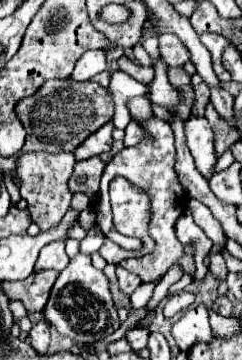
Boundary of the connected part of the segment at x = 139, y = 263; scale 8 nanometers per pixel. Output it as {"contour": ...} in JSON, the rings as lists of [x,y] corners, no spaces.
{"contour":[[[147,118],[147,120],[135,120],[135,122],[143,128],[145,140],[141,140],[133,148],[123,148],[119,154],[115,154],[107,162],[100,180],[97,202],[93,206],[95,216],[97,216],[97,226],[100,227],[99,230],[107,238],[111,238],[113,242],[117,242],[122,248],[135,250],[141,248],[142,242],[139,239],[125,237],[115,230],[110,206],[110,181],[117,176],[122,176],[132,181],[137,187],[144,189],[151,200],[149,233],[155,240],[155,250],[145,254],[145,256],[125,259],[119,265],[125,268],[125,270],[137,274],[143,282],[155,282],[155,280],[159,280],[173,264],[179,264],[183,268],[183,274],[189,274],[191,278],[195,278],[193,256],[189,256],[183,250],[183,244],[175,236],[175,222],[183,214],[183,210],[187,206],[187,194],[183,192],[183,188],[181,188],[181,184],[177,180],[177,174],[173,170],[173,164],[175,164],[175,146],[173,146],[171,126],[165,120],[159,120],[159,118]]]}

